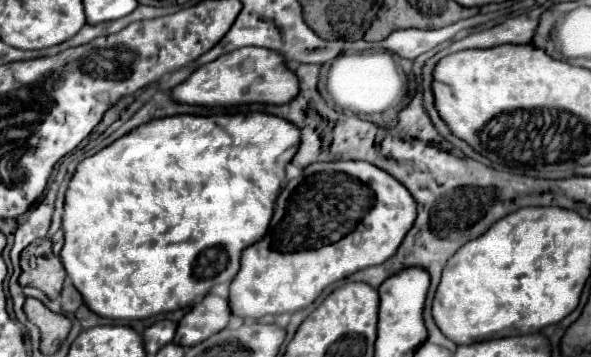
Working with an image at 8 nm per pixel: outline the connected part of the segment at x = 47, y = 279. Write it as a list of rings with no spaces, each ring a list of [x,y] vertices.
[[[48,238],[36,240],[22,252],[22,286],[34,286],[44,292],[50,300],[60,296],[66,272],[62,262],[52,254],[52,244]]]

